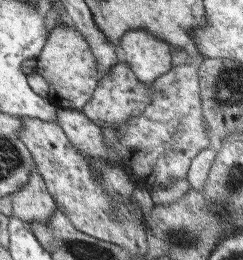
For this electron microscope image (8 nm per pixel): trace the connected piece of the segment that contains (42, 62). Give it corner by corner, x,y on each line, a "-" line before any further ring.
67,23
66,25
54,26
48,33
47,43
43,51
35,59
36,70
49,84
53,95
57,97
60,106
81,112
93,95
95,86
99,83
99,73
96,66
96,57
84,37

